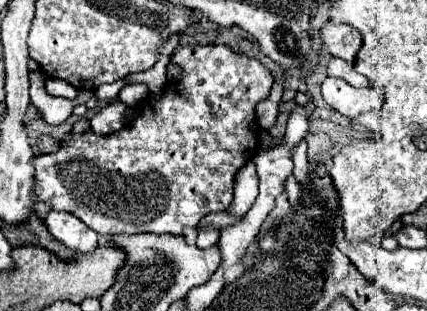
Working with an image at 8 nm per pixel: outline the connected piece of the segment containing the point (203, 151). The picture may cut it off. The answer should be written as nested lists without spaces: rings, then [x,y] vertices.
[[[184,45],[172,53],[172,65],[180,69],[180,79],[174,83],[168,83],[160,95],[148,95],[140,101],[140,113],[128,121],[120,131],[110,133],[110,135],[96,135],[92,129],[86,129],[84,133],[66,133],[64,139],[60,141],[60,149],[48,155],[34,157],[34,167],[36,167],[36,197],[38,201],[48,203],[56,211],[68,211],[74,213],[78,219],[82,219],[90,229],[94,229],[98,235],[116,235],[116,233],[170,233],[170,235],[182,235],[186,229],[192,229],[198,225],[198,221],[216,211],[226,211],[232,205],[234,199],[234,177],[240,167],[244,167],[250,157],[258,151],[260,139],[258,139],[258,125],[256,125],[256,115],[254,107],[258,101],[264,101],[270,95],[270,87],[274,83],[274,77],[268,67],[264,67],[258,59],[252,59],[244,53],[232,51],[228,45]]]

